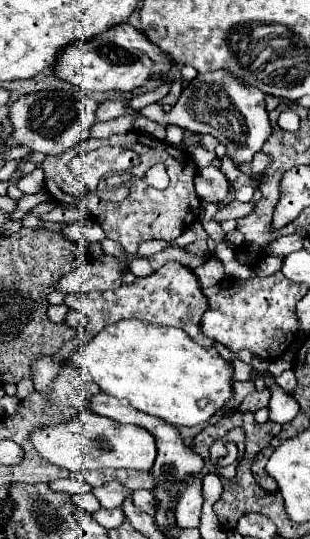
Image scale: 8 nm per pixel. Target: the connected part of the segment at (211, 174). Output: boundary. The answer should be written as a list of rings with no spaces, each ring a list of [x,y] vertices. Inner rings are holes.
[[[203,167],[195,175],[195,191],[205,203],[221,203],[229,193],[229,181],[217,167]]]

